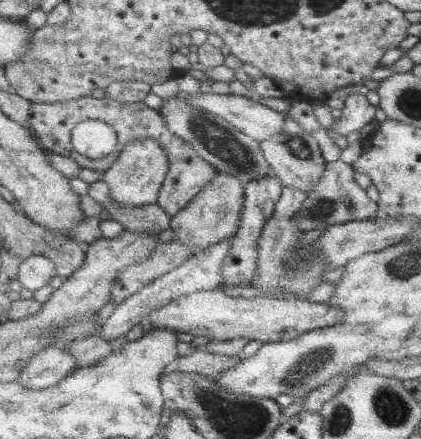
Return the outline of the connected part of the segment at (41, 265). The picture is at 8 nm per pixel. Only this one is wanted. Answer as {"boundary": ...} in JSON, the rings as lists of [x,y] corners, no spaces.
{"boundary":[[[30,256],[21,265],[19,280],[34,292],[50,285],[56,275],[59,275],[59,269],[53,259],[46,256]]]}

